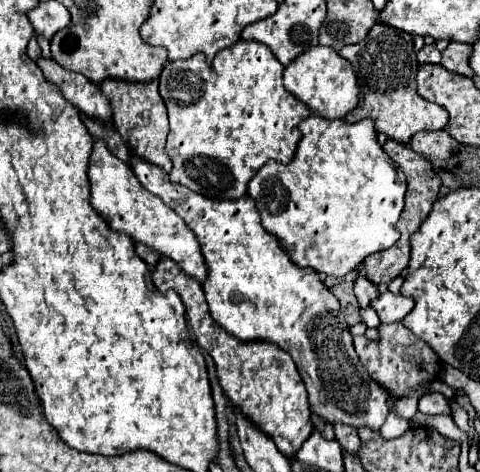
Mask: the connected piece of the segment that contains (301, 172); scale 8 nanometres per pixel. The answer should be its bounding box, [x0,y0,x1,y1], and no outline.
[247,114,407,276]

